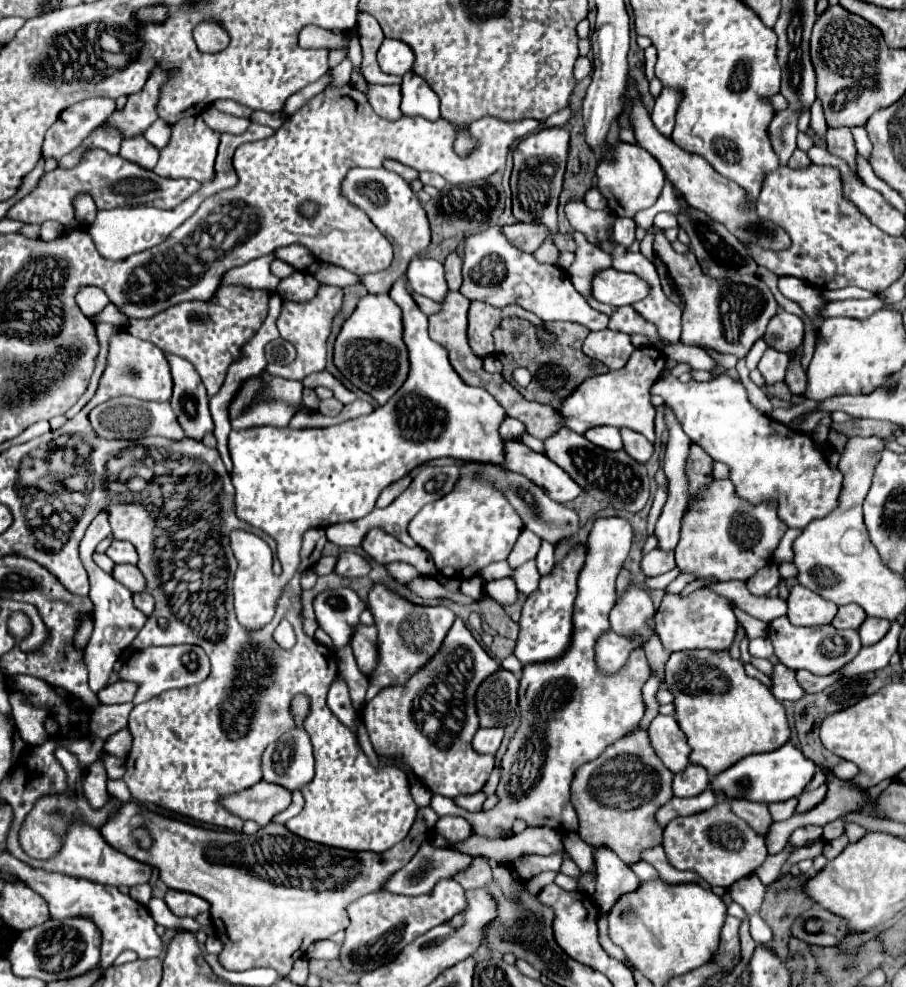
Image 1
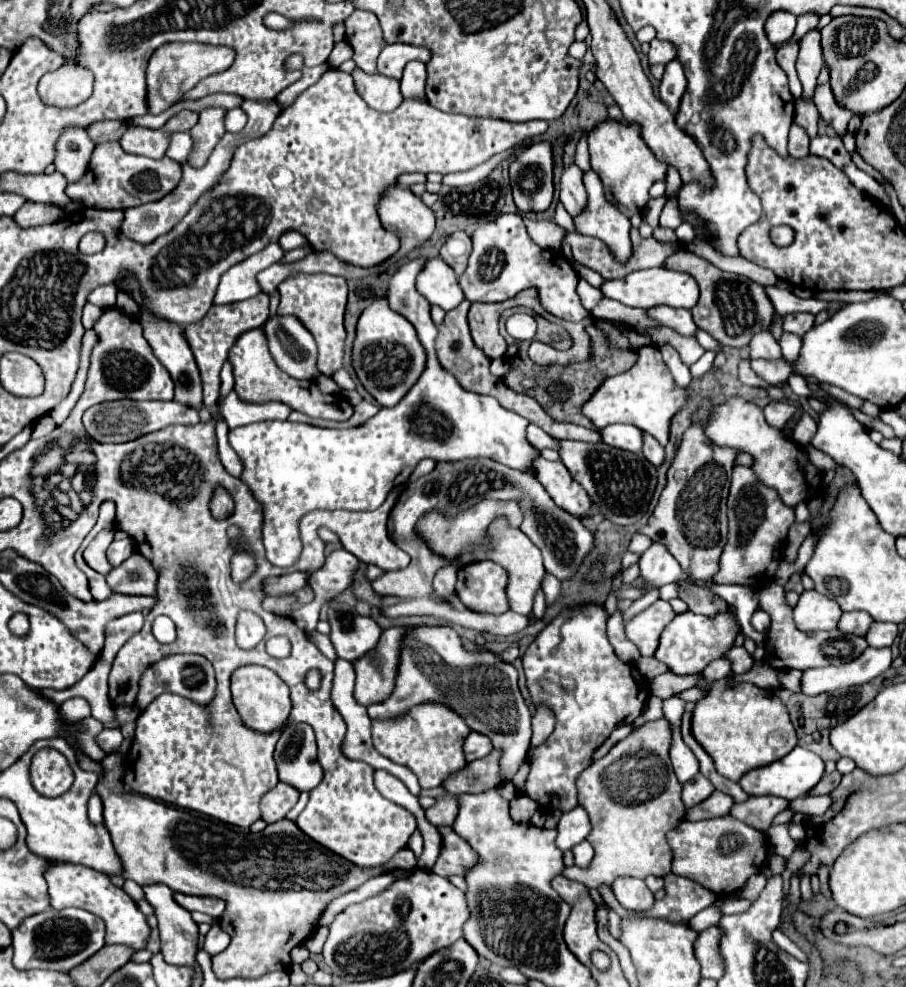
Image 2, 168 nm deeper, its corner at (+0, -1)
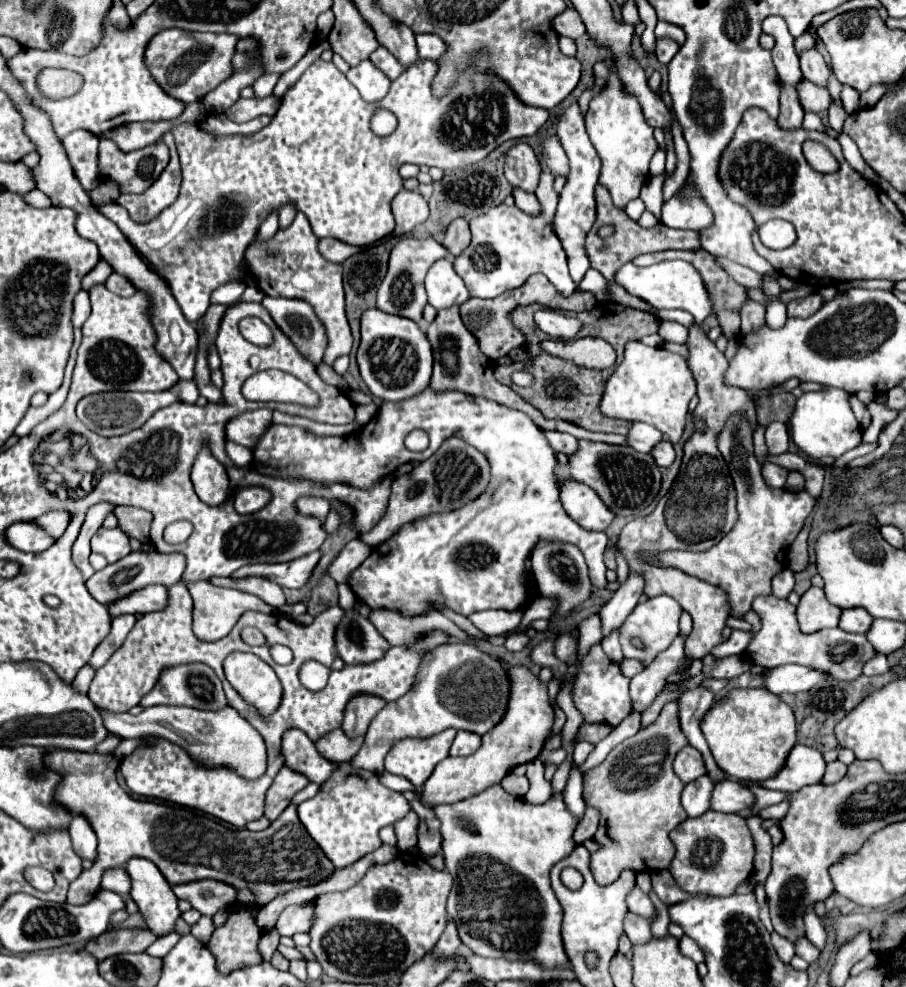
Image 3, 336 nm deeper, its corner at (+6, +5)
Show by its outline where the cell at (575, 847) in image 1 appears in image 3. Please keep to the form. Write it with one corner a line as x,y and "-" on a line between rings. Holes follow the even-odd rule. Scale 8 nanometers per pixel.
632,912
628,914
628,918
626,918
626,922
624,922
624,932
626,932
626,936
630,938
630,942
632,942
634,946
646,944
646,942
652,940
650,922
644,920
644,918
640,918
640,916
636,916
636,914
632,914

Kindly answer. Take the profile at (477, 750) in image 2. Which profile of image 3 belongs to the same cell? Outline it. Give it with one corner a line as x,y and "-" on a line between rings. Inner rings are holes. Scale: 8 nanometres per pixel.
460,730
454,738
454,744
450,748
450,756
470,756
480,748
480,736
476,736
474,732
464,732

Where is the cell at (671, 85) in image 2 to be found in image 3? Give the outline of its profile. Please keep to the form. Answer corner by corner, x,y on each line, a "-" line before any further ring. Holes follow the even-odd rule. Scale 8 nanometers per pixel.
658,38
656,40
656,56
662,64
668,64
678,50
680,50
680,46
672,38

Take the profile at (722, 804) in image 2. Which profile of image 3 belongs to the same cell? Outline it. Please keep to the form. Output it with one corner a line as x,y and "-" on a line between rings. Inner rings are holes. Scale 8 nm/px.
724,780
716,784
712,794
712,808
718,812
740,812
754,806
754,794
742,782

